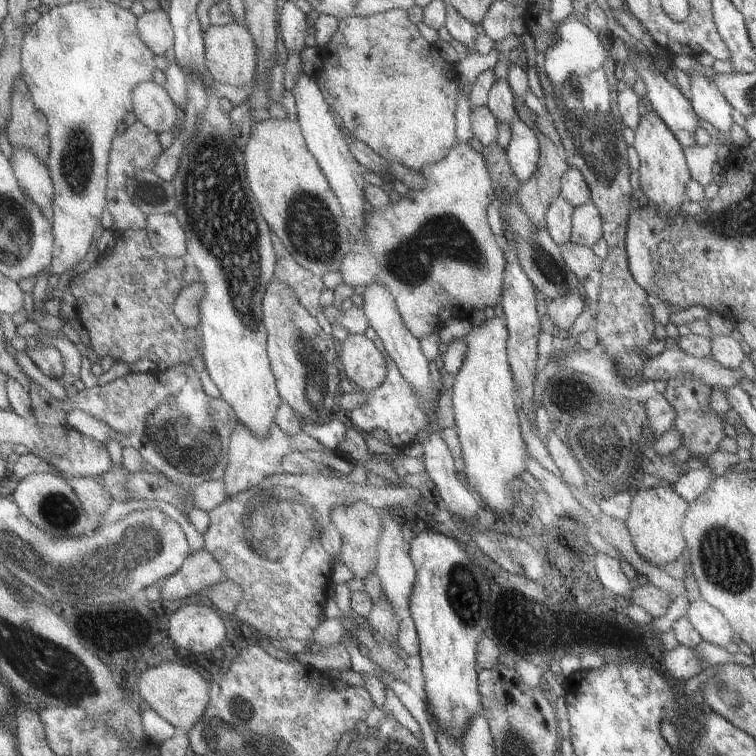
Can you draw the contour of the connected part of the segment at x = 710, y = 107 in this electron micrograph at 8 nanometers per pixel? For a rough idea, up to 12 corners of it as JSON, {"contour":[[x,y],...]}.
{"contour":[[689,76],[699,120],[729,135],[733,108],[710,78]]}

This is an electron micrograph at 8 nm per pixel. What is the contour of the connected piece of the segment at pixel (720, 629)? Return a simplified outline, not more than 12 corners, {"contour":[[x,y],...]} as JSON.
{"contour":[[692,601],[685,615],[704,641],[725,648],[736,640],[726,617]]}

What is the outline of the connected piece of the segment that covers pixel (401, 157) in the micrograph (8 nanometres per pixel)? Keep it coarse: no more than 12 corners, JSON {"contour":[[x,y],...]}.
{"contour":[[409,10],[343,18],[317,82],[421,171],[460,142],[460,72]]}

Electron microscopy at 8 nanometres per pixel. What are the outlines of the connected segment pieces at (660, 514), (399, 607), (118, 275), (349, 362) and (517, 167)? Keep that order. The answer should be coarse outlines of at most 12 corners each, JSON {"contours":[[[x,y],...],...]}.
{"contours":[[[672,486],[633,492],[636,552],[663,567],[686,554],[689,502]],[[381,510],[375,572],[396,615],[412,617],[418,571],[402,525]],[[147,229],[72,279],[100,358],[204,376],[201,331],[174,310],[184,258]],[[368,336],[340,344],[343,374],[371,392],[388,378],[389,356]],[[520,118],[505,155],[523,183],[537,172],[539,140]]]}

